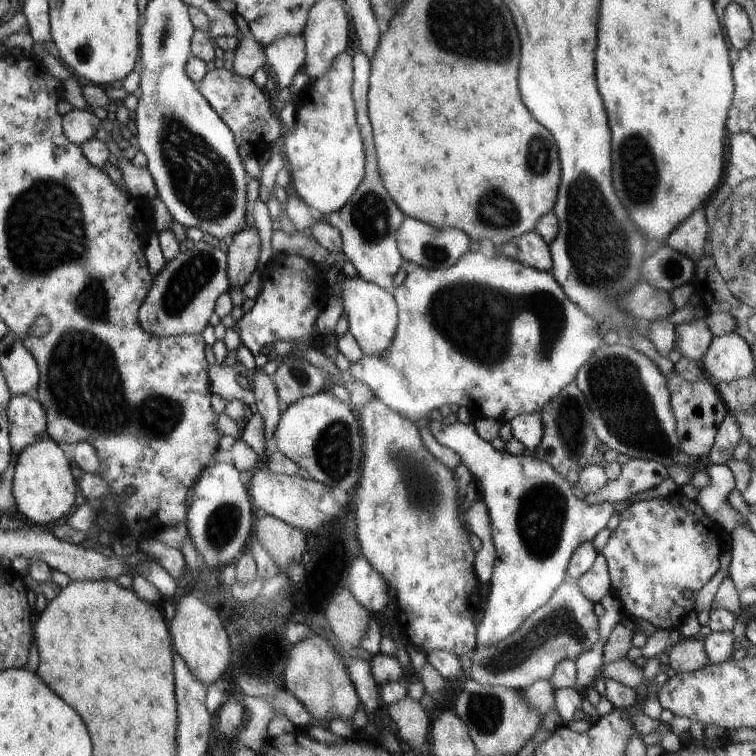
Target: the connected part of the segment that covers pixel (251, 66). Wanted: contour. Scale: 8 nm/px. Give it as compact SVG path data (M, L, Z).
M251 33L246 38L240 38L233 60L233 72L236 76L252 79L258 68L266 68L265 49L254 40Z

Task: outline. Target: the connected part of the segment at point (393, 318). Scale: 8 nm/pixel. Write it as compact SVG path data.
M345 276L345 282L340 286L340 296L344 306L344 314L349 320L349 331L354 336L358 346L366 356L382 356L393 345L394 335L396 334L397 324L399 321L399 310L392 293L385 291L383 288L365 281L360 276L349 280Z

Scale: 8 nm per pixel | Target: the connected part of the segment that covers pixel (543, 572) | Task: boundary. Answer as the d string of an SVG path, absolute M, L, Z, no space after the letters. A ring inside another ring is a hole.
M432 422L432 436L451 448L474 480L482 484L483 502L490 515L490 528L495 546L495 565L488 583L484 616L475 631L476 649L494 646L508 638L568 579L567 566L572 553L586 541L592 541L607 527L614 512L612 503L586 504L574 496L574 485L547 462L525 452L513 456L497 451L476 434L472 424L456 422L450 426Z

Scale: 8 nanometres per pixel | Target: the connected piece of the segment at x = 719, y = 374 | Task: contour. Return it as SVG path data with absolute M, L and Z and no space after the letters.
M735 332L714 337L700 366L716 383L752 377L755 370L747 342Z

